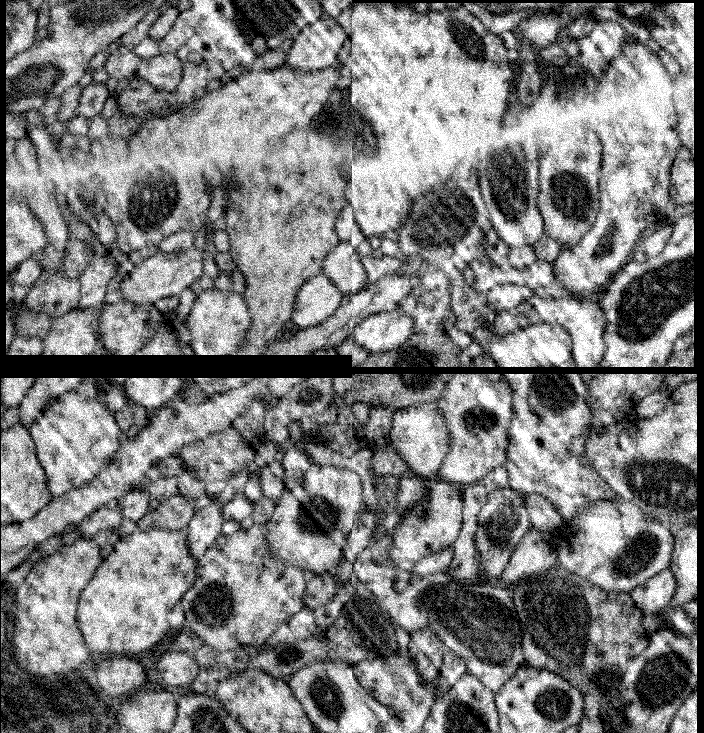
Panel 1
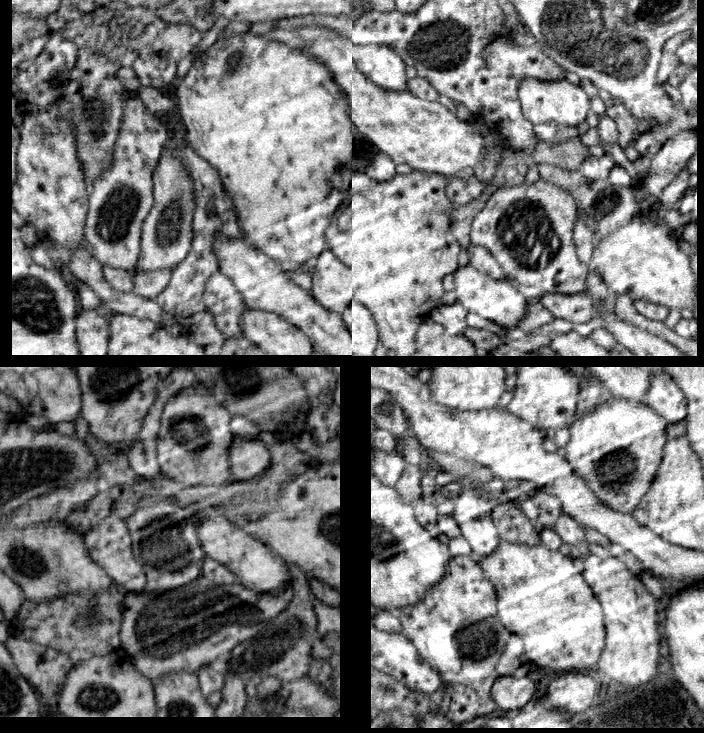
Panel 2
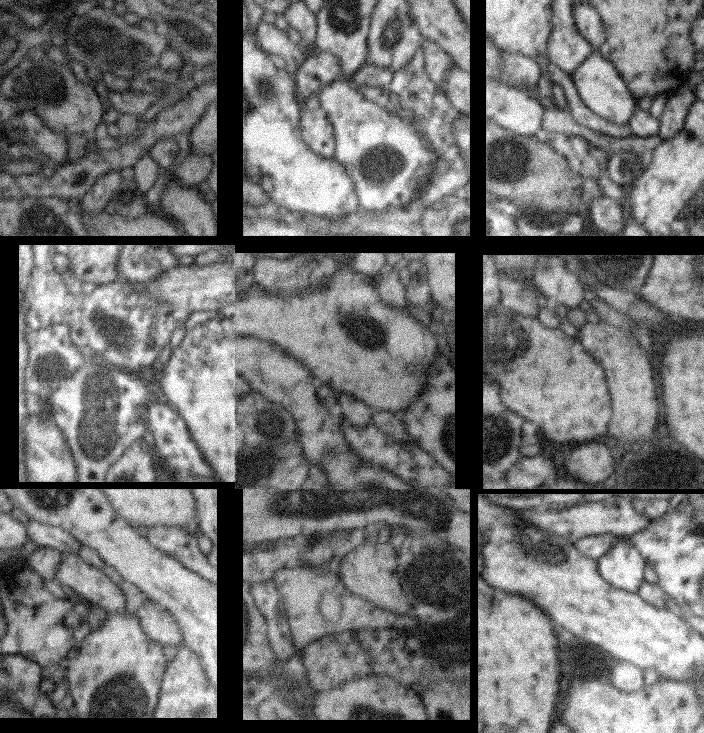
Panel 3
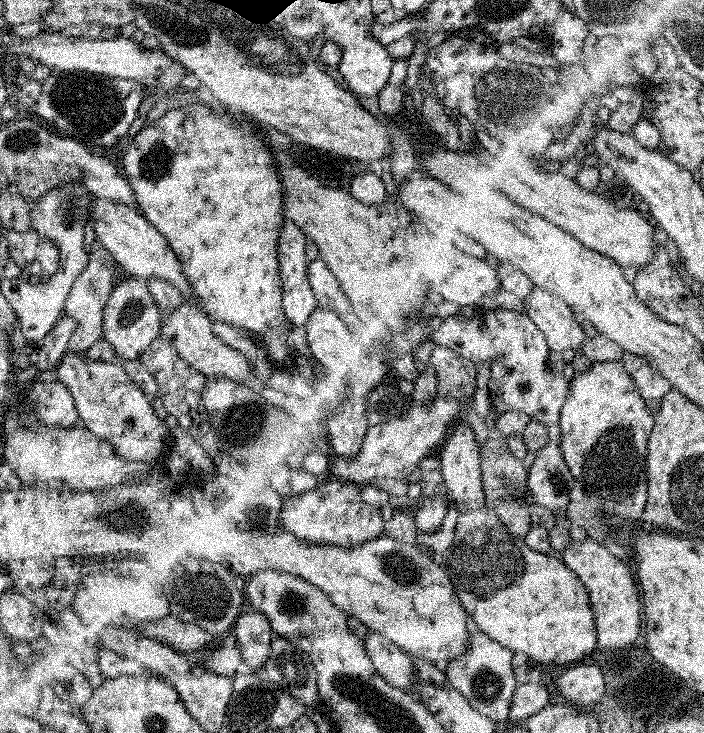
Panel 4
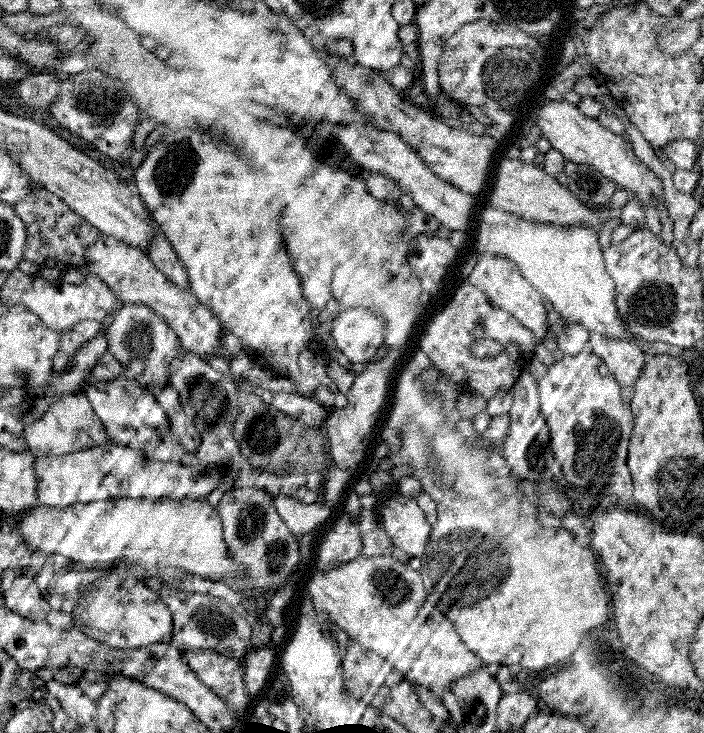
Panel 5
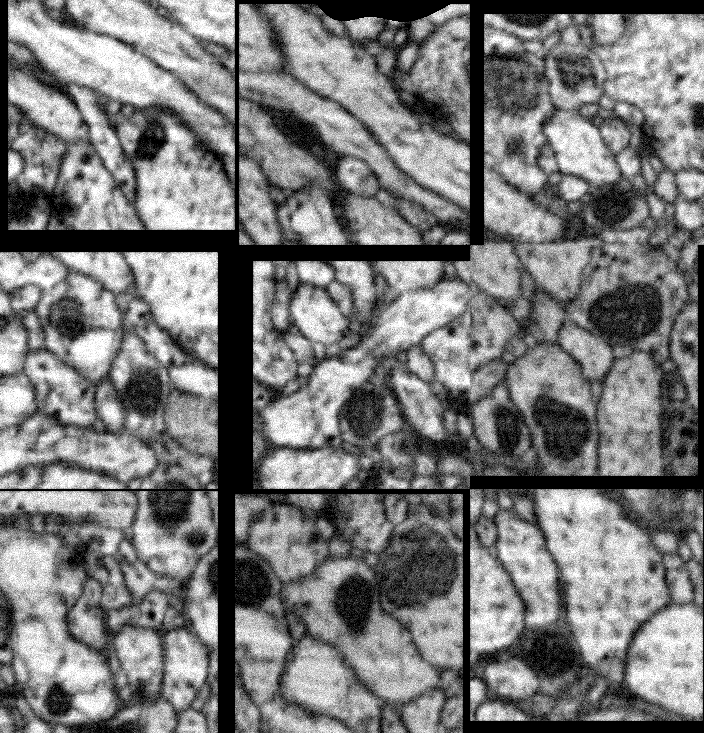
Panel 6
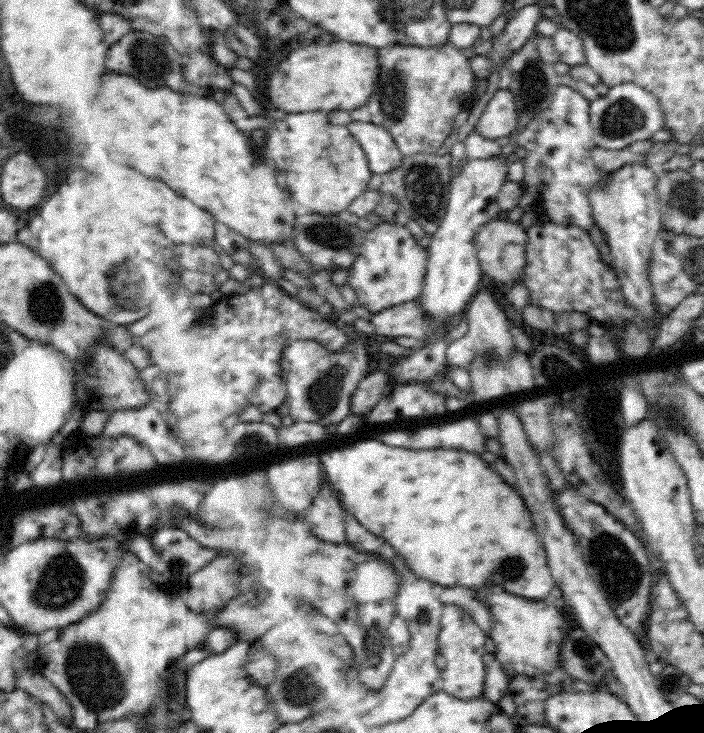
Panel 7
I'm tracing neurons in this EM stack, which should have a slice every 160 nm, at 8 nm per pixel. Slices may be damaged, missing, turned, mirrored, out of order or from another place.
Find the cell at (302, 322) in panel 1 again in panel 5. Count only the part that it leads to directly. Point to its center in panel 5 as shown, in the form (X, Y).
(358, 333)

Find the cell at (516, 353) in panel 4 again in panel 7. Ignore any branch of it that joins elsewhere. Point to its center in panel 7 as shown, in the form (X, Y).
(391, 268)

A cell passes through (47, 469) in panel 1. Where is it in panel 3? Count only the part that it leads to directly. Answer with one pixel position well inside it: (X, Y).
(116, 674)

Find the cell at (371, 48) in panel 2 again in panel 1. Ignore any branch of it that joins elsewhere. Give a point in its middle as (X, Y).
(317, 47)

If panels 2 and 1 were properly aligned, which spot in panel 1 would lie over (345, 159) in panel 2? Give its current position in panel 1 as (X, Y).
(364, 143)

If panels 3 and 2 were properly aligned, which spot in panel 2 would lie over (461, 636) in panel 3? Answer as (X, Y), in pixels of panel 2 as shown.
(186, 613)

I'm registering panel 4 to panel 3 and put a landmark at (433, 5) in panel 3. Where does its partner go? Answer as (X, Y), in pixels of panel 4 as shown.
(183, 266)

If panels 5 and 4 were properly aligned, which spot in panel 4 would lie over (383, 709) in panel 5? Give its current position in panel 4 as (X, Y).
(401, 701)

